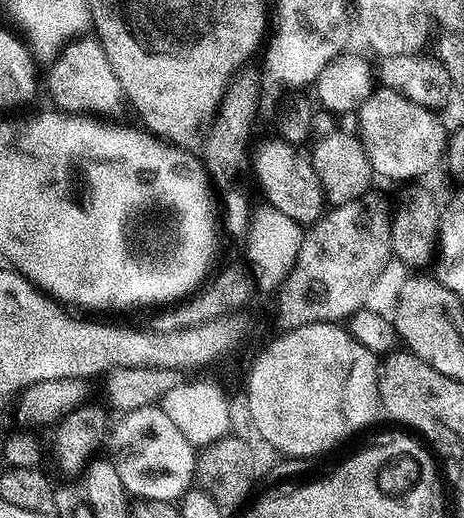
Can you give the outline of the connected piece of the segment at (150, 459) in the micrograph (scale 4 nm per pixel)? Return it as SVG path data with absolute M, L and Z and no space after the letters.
M147 406L117 417L118 425L108 432L109 459L114 461L116 474L124 482L127 493L139 501L181 501L196 480L196 449L180 434L168 414L160 406Z

